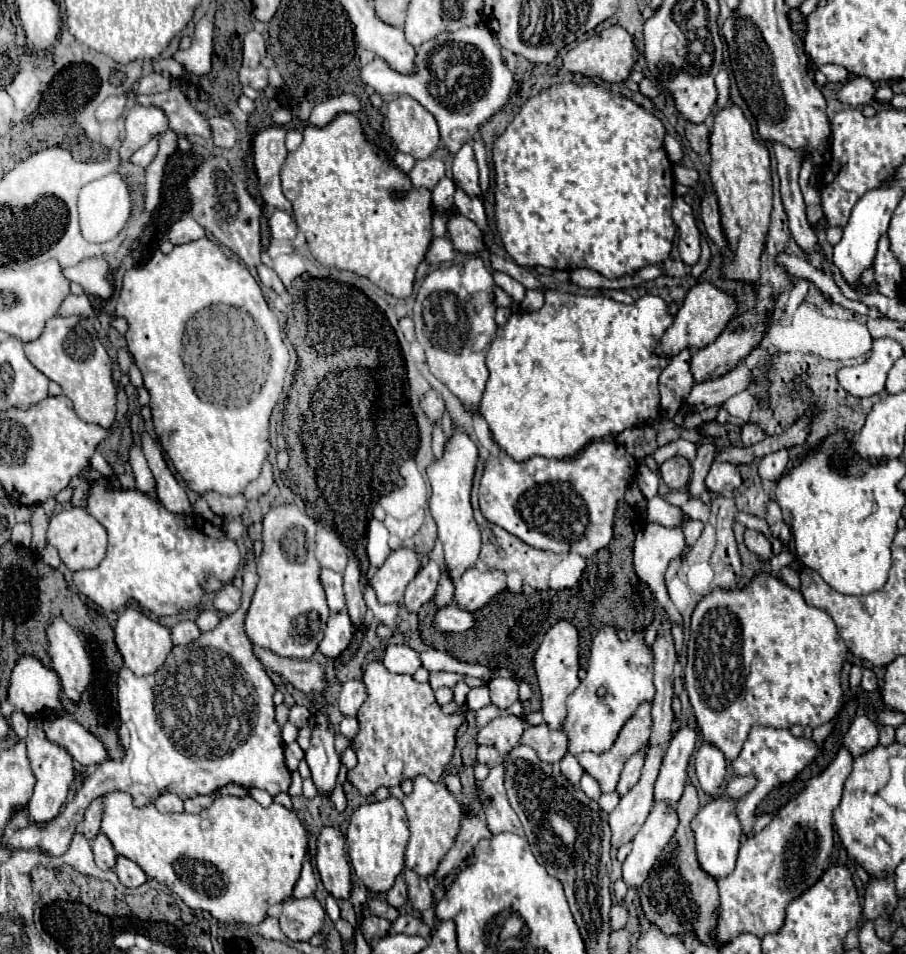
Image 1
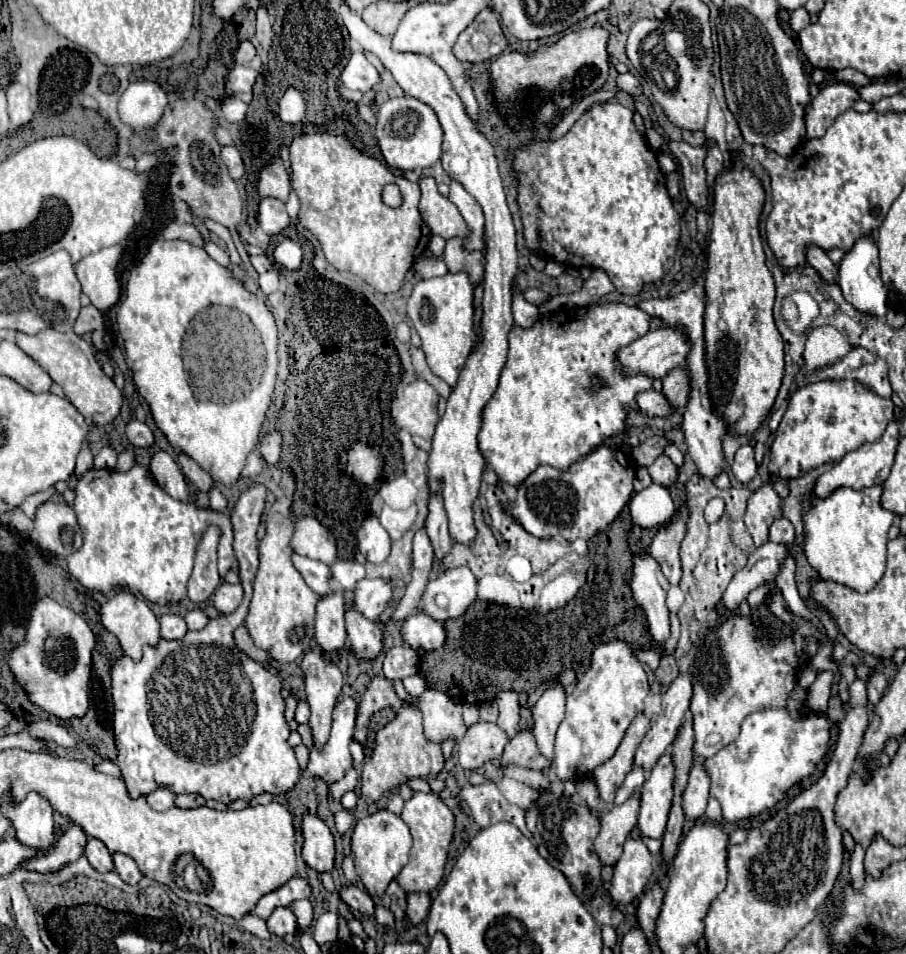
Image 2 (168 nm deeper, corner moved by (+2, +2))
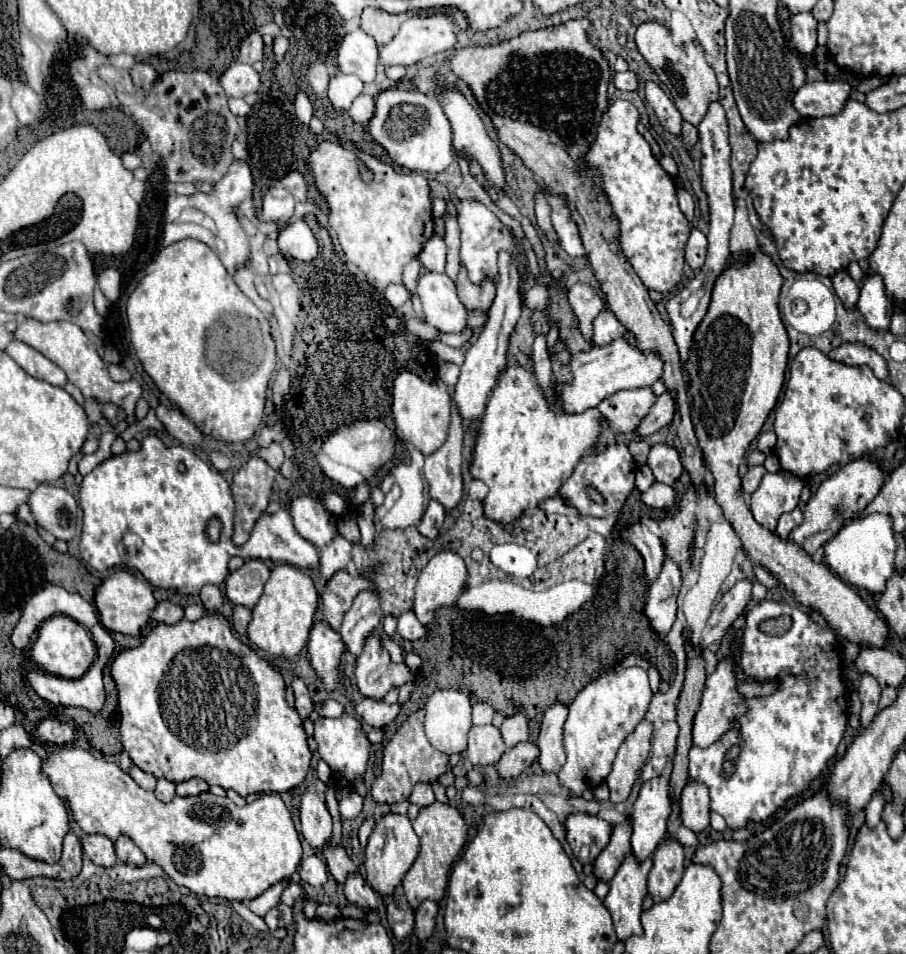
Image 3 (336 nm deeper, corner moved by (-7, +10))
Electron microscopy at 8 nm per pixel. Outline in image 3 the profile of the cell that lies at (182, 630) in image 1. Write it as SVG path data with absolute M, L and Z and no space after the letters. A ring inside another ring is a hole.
M161 601L157 603L153 615L151 615L155 621L161 621L161 623L179 623L183 619L183 607L171 603L171 601Z

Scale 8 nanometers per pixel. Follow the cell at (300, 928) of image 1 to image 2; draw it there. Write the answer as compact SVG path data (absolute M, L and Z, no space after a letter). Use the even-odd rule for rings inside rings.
M278 907L274 909L274 913L266 919L268 931L276 933L276 935L286 935L286 933L294 933L296 931L296 917L288 907Z

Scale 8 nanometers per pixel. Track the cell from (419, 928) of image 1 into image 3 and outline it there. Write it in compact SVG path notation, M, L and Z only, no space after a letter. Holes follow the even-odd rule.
M349 875L343 885L343 891L349 903L359 905L363 909L379 909L383 905L381 897L365 883L361 875Z

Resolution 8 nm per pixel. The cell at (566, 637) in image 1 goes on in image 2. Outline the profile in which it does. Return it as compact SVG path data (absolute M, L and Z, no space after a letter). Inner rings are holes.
M554 677L552 689L548 689L534 705L532 717L534 717L534 737L538 743L540 753L548 759L554 761L554 735L558 725L564 719L564 701L566 701L566 693L564 689L556 683L558 677Z

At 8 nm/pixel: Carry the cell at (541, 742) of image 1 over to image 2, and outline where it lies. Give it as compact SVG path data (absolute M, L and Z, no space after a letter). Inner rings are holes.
M518 731L516 739L508 741L508 745L504 747L504 753L500 757L500 765L518 765L518 767L526 767L526 769L548 769L550 763L548 759L544 759L540 755L540 751L536 749L536 741L532 739L532 731Z

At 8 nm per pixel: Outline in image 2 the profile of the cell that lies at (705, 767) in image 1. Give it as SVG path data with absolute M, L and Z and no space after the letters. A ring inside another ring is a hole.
M698 761L692 769L690 769L690 779L688 785L682 793L682 809L686 819L698 821L704 815L706 803L708 803L708 795L710 795L710 781L708 781L708 773L704 771L702 763Z

